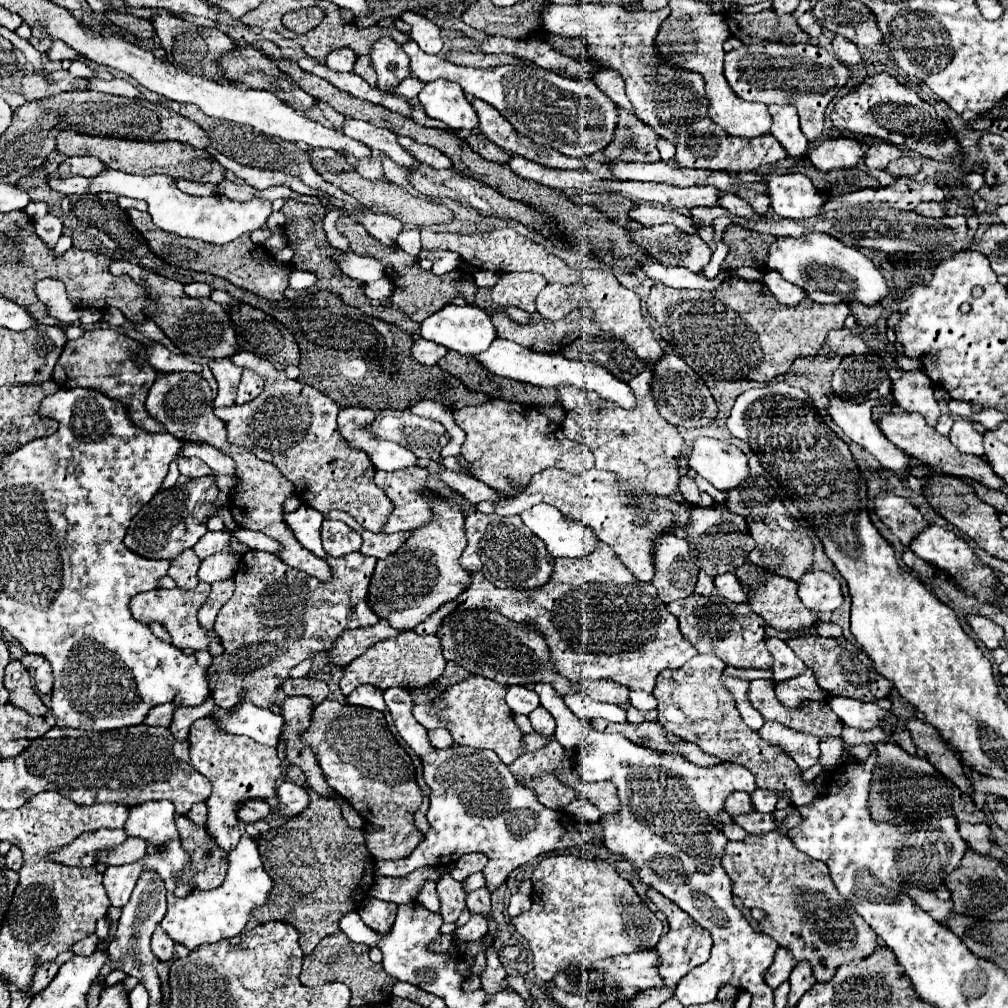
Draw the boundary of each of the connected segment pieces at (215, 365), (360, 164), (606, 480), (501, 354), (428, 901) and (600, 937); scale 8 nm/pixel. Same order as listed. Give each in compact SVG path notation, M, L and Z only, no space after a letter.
M222 358L222 360L210 360L210 370L218 382L218 396L214 400L214 406L218 408L232 406L242 376L242 368L234 366L228 358Z
M374 156L374 158L370 158L370 160L358 160L354 168L356 168L356 172L358 172L360 176L364 176L366 180L372 180L372 182L384 180L382 162L380 162L378 156Z
M548 468L536 476L532 476L530 484L518 494L508 500L500 502L480 502L476 504L476 510L484 514L500 514L500 516L510 516L510 514L520 514L534 504L546 502L556 506L562 514L572 516L580 520L582 524L590 526L594 534L608 546L614 548L616 556L632 570L632 574L638 580L650 582L654 578L654 560L652 552L656 548L656 538L660 538L666 530L674 530L676 526L686 526L690 520L692 504L686 502L674 502L668 496L656 496L656 494L622 494L624 490L618 488L618 476L614 472L604 472L604 470L588 470L584 474L568 474L558 468Z
M496 338L486 352L482 352L482 354L478 354L474 358L484 368L488 368L492 374L502 376L502 378L512 378L512 380L528 382L532 386L542 386L542 388L558 388L562 384L570 384L570 386L576 386L576 388L582 388L582 390L596 392L604 400L612 400L614 404L620 404L626 410L636 408L636 396L632 396L632 388L626 382L622 382L616 376L612 376L602 366L596 366L594 362L568 360L568 358L564 358L560 354L532 352L532 350L512 342L512 340L502 340L502 338Z
M428 882L428 886L424 886L424 888L420 890L418 902L420 902L424 908L428 908L428 910L432 910L432 912L438 912L438 896L436 896L436 884Z
M554 854L544 858L534 868L532 884L532 908L512 918L512 924L516 932L528 940L534 956L534 972L544 982L550 982L558 972L570 966L588 970L588 966L596 960L640 952L658 944L658 938L662 934L662 922L634 892L632 884L622 878L618 870L606 860L588 860L574 854Z

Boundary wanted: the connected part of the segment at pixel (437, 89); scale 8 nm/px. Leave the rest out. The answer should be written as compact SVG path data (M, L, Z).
M436 80L426 84L418 100L430 118L442 120L452 130L478 130L478 116L456 82Z

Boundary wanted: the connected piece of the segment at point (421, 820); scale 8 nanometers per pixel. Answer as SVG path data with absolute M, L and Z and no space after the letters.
M425 796L422 801L422 806L416 812L416 827L422 832L426 832L430 826L428 826L428 818L426 818L426 812L429 809L429 797Z

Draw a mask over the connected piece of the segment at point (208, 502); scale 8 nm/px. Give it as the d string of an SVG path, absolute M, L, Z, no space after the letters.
M212 476L202 478L184 478L176 486L160 490L142 510L132 518L124 544L142 558L154 558L154 560L174 560L180 556L180 552L194 548L194 544L208 532L208 518L214 514L220 514L224 524L228 528L236 528L238 524L232 520L228 506L216 506L216 498L220 494L220 488L216 486L216 480Z

